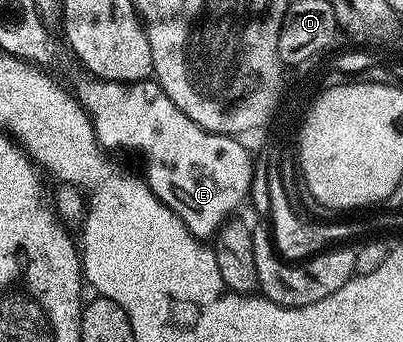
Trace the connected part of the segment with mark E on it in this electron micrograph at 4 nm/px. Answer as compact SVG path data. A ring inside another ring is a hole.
M89 81L79 91L81 106L89 113L93 121L93 132L97 134L98 144L102 148L131 147L145 158L145 167L149 170L147 182L167 209L171 209L186 225L196 239L205 241L216 236L217 228L240 205L245 203L252 185L254 160L247 148L241 144L240 138L232 135L217 135L214 131L205 131L187 113L183 113L167 97L167 93L156 81L140 83L110 83L108 81ZM125 95L133 95L133 111L129 111L129 99Z

